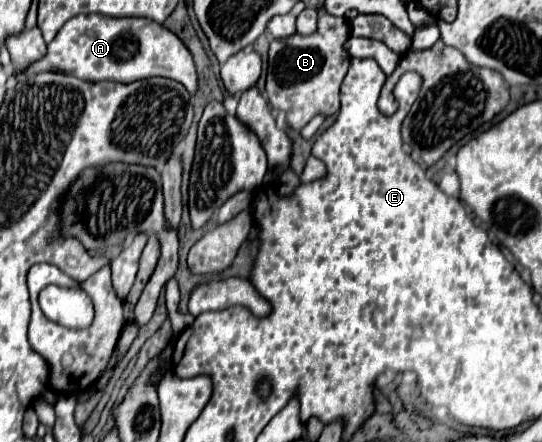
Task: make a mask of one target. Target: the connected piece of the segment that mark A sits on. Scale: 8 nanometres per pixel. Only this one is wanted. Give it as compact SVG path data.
M75 16L73 20L67 20L63 28L57 32L57 36L49 42L45 58L41 58L37 64L33 64L35 72L63 72L73 74L75 78L87 80L87 82L119 82L119 84L131 84L133 80L145 80L151 76L163 76L173 78L181 82L191 94L197 90L197 72L193 58L185 44L169 32L161 24L153 24L151 20L133 20L133 18L109 18L109 16Z

